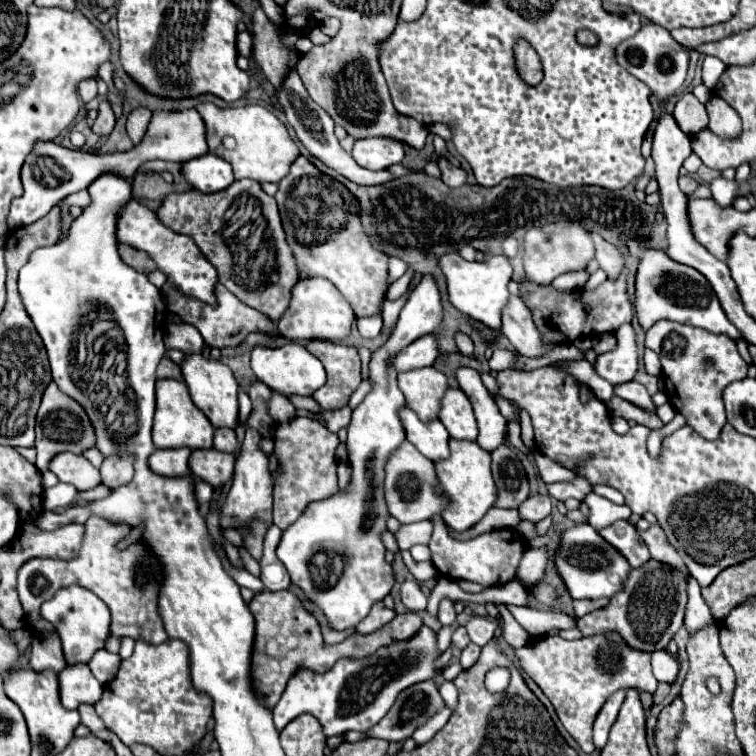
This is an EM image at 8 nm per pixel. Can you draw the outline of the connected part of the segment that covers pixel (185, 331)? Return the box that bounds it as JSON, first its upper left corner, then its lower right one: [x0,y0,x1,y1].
[165,321,205,353]

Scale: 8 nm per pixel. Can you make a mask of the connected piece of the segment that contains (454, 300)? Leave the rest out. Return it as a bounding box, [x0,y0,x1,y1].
[441,253,511,329]

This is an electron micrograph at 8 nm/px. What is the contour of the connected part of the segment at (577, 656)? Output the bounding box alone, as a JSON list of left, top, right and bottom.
[515,633,657,753]

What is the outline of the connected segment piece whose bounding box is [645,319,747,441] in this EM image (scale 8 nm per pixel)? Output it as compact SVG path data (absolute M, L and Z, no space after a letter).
M663 319L647 331L645 347L653 349L663 363L663 385L669 403L701 437L715 441L727 421L721 393L725 385L747 377L747 363L741 359L737 345L725 335L713 335L705 329Z

